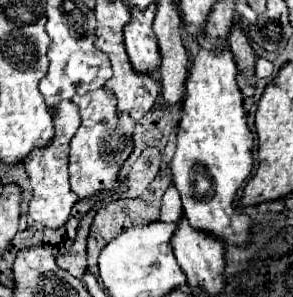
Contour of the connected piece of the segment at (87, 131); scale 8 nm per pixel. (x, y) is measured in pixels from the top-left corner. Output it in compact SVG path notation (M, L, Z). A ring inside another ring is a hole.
M103 86L95 92L89 92L85 96L75 96L73 102L79 106L81 114L81 126L73 136L71 150L69 150L69 172L71 172L71 190L79 198L93 196L101 190L111 190L113 182L117 178L117 172L123 164L123 160L131 154L133 150L133 130L131 130L131 120L123 124L123 120L117 114L117 102L115 96Z

